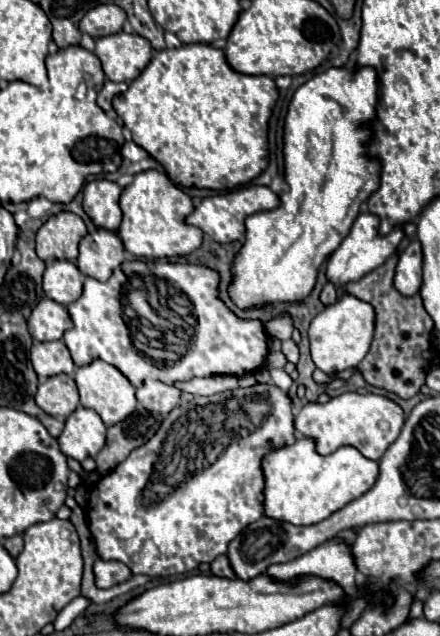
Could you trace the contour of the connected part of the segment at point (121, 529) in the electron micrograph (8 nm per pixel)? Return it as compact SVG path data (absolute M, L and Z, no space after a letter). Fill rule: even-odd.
M253 385L247 389L235 389L235 391L223 391L217 395L209 395L209 397L195 397L189 403L181 403L179 407L175 407L167 419L161 423L159 431L141 447L133 449L131 455L119 463L113 471L109 471L99 483L97 487L91 491L89 497L89 507L87 507L87 521L89 521L89 531L93 535L95 547L97 547L97 555L103 561L121 561L125 563L133 573L143 573L143 575L161 575L161 577L171 577L171 575L181 575L181 573L189 573L193 569L197 569L199 563L211 563L217 555L227 553L227 545L253 521L257 521L259 517L265 515L265 507L263 507L263 487L265 487L265 477L263 477L263 469L261 469L261 461L265 455L269 455L271 451L285 447L285 445L293 445L295 437L293 437L293 413L291 413L291 399L287 397L287 393L283 393L279 387L275 385Z

